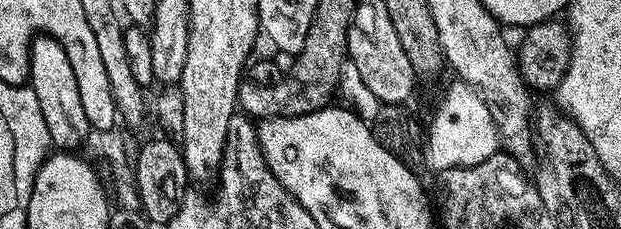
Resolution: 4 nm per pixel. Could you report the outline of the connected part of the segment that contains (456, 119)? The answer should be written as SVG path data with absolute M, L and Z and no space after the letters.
M452 81L428 131L426 127L426 146L422 155L425 160L428 158L433 172L478 165L493 158L501 147L500 134L494 125L494 117L490 117L490 109L486 109L482 97L468 83Z

